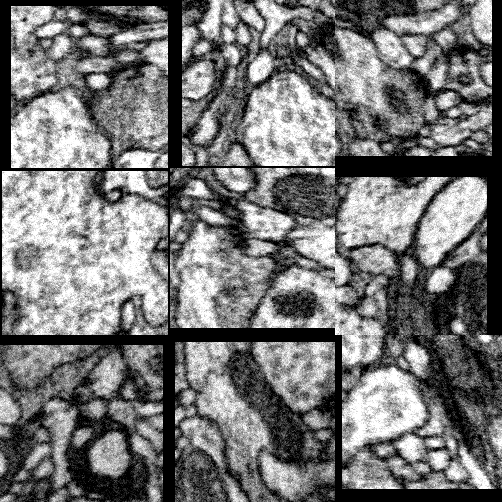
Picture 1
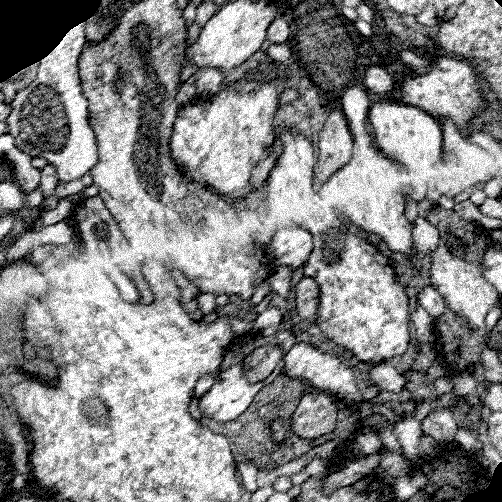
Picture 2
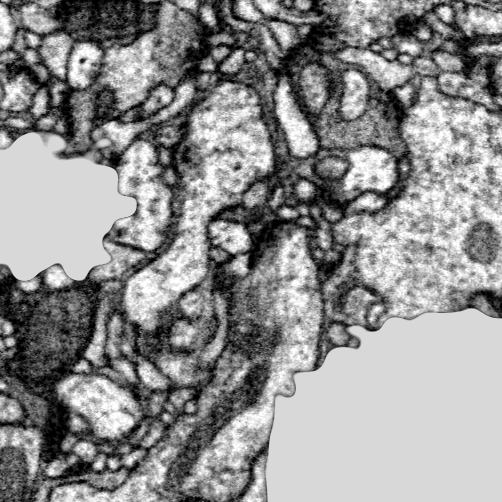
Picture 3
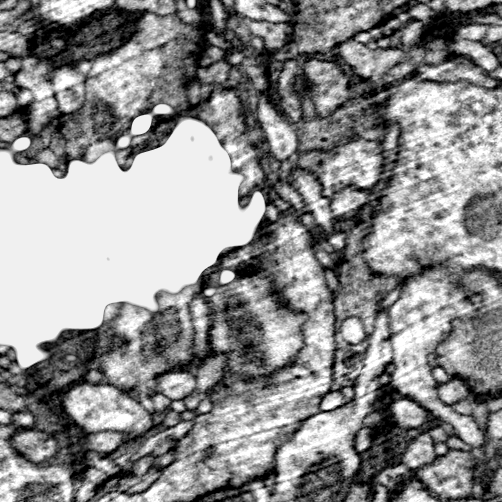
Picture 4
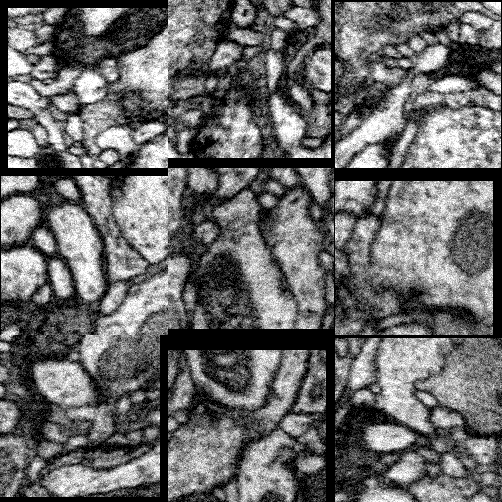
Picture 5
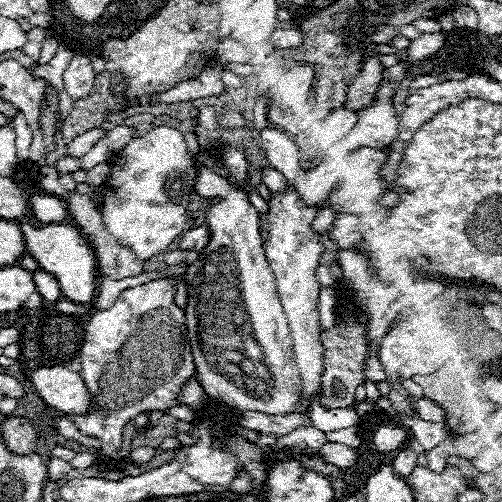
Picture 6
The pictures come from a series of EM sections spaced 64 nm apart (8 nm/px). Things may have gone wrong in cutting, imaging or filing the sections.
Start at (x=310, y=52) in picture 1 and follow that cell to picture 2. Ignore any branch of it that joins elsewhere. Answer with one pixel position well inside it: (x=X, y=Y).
(x=430, y=299)

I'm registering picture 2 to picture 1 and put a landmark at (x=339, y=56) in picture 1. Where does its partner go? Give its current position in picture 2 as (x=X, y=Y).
(x=460, y=302)

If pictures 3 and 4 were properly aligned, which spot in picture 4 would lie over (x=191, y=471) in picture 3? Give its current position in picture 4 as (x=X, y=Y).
(x=213, y=468)

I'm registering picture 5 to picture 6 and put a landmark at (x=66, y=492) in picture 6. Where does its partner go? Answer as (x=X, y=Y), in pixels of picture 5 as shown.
(x=49, y=478)

